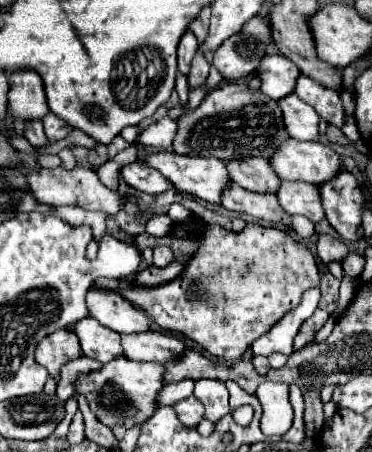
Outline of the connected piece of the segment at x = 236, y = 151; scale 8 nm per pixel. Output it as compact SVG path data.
M223 84L211 90L193 112L179 118L173 152L181 156L213 156L223 162L251 156L271 158L287 138L283 114L275 100L259 90L249 90L247 84Z

